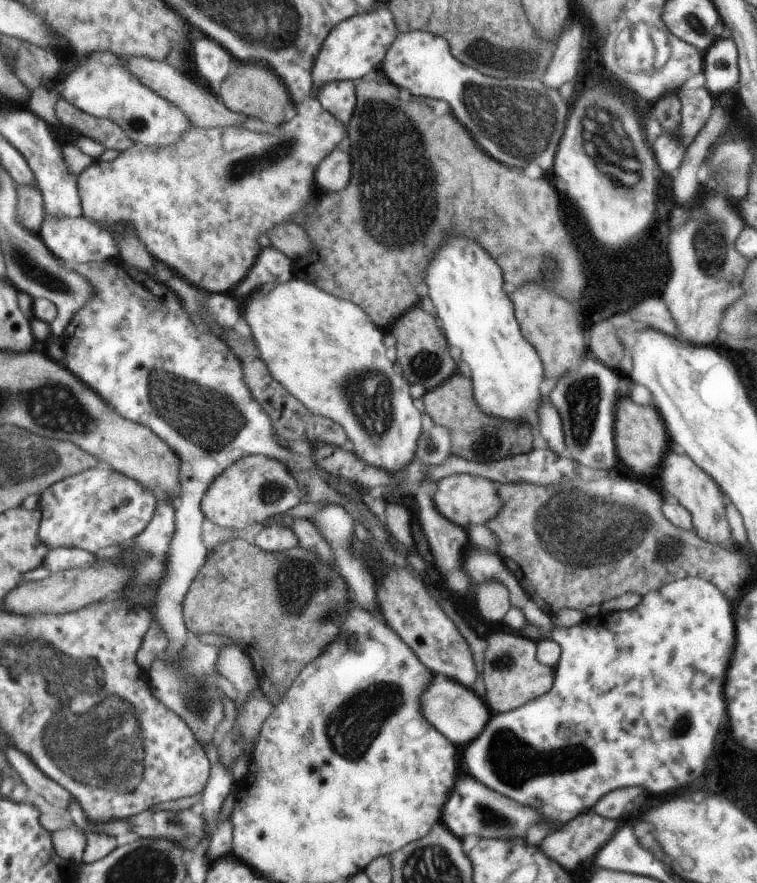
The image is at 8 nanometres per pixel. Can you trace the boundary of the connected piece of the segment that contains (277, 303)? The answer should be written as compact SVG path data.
M293 280L293 282L287 282L287 284L281 284L281 286L275 286L267 296L263 298L253 298L253 302L247 306L245 310L245 318L249 322L249 326L253 328L253 336L255 336L255 342L261 350L261 358L268 366L270 375L279 381L295 398L298 398L311 412L322 417L330 418L335 422L338 422L345 432L348 438L354 445L354 452L359 458L365 462L365 464L372 467L379 467L387 469L390 473L394 473L399 469L404 469L404 466L413 458L414 448L417 446L417 438L420 435L421 422L419 422L419 412L417 408L413 406L411 398L409 398L409 392L407 392L407 382L403 380L404 376L397 376L395 370L393 370L393 364L387 360L385 356L385 346L381 344L381 332L371 324L371 320L363 312L362 308L359 308L354 302L349 300L340 299L324 290L320 290L317 286L313 286L311 283L301 280Z

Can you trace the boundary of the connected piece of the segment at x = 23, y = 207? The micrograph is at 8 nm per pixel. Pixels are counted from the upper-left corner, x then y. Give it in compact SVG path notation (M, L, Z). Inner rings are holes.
M17 186L17 188L19 188L17 220L25 228L33 232L41 232L41 226L44 224L42 190L31 188L31 186Z

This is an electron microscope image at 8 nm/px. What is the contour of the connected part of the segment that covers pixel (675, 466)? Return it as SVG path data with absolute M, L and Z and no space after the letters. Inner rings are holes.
M665 452L663 462L661 462L661 472L659 472L659 486L663 488L665 495L674 498L690 514L692 528L703 540L719 544L729 536L729 524L725 518L723 502L721 502L721 492L717 484L701 470L697 468L693 461L686 454L677 452Z

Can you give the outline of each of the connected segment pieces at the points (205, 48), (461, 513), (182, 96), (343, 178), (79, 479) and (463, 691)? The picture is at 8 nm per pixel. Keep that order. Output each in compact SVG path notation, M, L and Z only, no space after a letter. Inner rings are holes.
M207 36L197 38L194 50L197 70L201 72L201 76L205 76L209 80L213 90L219 94L231 68L235 66L231 54L221 44L217 44L216 40L207 38Z
M451 475L435 482L432 501L437 512L449 522L464 528L470 525L477 526L485 524L501 510L502 500L496 488L496 483L477 475Z
M121 55L126 60L128 69L138 76L144 85L151 87L157 94L160 94L163 98L170 100L173 104L181 106L185 112L189 112L197 124L203 124L205 128L213 128L213 124L219 120L219 114L221 114L221 102L215 94L211 94L209 90L205 90L201 86L199 90L199 84L191 82L187 76L183 80L183 74L175 72L169 64L165 61L154 61L145 57L127 57Z
M343 148L333 150L317 170L317 184L325 192L336 193L349 184L351 178L351 156Z
M99 465L97 467L91 467L82 473L76 474L73 478L67 478L67 480L63 480L63 482L57 482L57 484L51 485L40 498L40 506L42 509L43 518L42 518L42 527L39 529L39 536L42 538L42 541L45 544L50 546L51 551L55 551L57 548L62 547L79 547L83 550L89 551L90 553L97 554L99 550L105 550L107 546L123 546L125 544L129 544L133 538L138 538L141 535L141 532L145 530L145 528L150 526L150 522L154 519L154 514L156 511L156 507L158 506L159 499L155 500L155 494L151 492L151 490L147 490L145 485L130 476L127 476L125 473L116 471L111 466Z
M435 676L435 684L431 684L420 697L420 709L423 716L436 728L446 739L453 742L454 746L468 745L486 725L489 716L486 703L477 696L470 688L461 686L454 680L445 676Z

